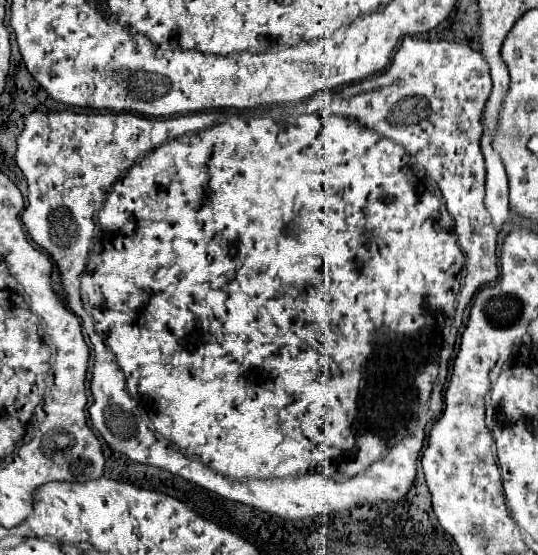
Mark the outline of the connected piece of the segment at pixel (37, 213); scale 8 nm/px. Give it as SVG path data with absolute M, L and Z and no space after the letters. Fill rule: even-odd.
M405 36L397 54L393 56L393 62L377 76L373 78L367 78L367 80L361 80L361 82L355 82L353 86L347 86L343 88L341 92L335 92L335 96L331 98L331 104L323 104L325 110L329 110L331 114L325 114L325 112L319 112L321 104L319 104L319 94L315 94L313 98L310 98L303 104L297 104L301 106L302 110L299 112L299 108L295 106L295 112L299 114L297 118L293 114L289 114L285 110L285 114L275 108L263 116L231 116L227 118L223 124L215 124L211 128L205 130L205 124L207 124L207 116L205 112L199 112L199 114L187 114L187 116L173 116L173 118L167 118L167 120L159 120L159 118L145 118L145 116L137 116L137 114L129 114L129 112L119 112L119 114L113 114L113 112L107 112L107 114L91 114L91 112L85 112L85 114L79 114L79 112L73 112L73 110L63 110L63 112L33 112L25 118L25 128L21 132L21 136L17 138L17 166L21 168L25 180L27 180L27 186L29 186L29 204L27 208L23 210L21 214L21 222L25 224L27 232L31 234L31 238L45 250L51 254L53 262L57 264L59 272L61 272L61 280L63 280L63 292L67 294L67 304L69 308L78 318L81 320L81 325L85 328L87 336L89 336L89 342L93 344L93 352L95 352L95 364L93 364L93 380L91 380L91 392L93 392L93 406L89 408L89 418L91 418L91 424L93 428L103 436L103 440L109 444L111 450L119 452L119 454L125 454L129 460L133 462L139 462L139 464L147 464L147 466L155 466L155 468L163 468L163 470L169 470L171 474L177 474L193 484L199 484L201 488L207 488L223 498L229 498L229 500L235 500L235 502L241 502L241 504L247 504L251 508L259 508L267 514L273 514L273 516L279 516L279 518L285 518L285 520L303 520L303 518L313 518L313 516L321 516L321 514L339 514L339 512L345 512L345 510L351 510L359 504L377 504L377 502L397 502L401 500L409 488L413 486L415 482L415 476L417 476L417 456L423 448L423 440L425 440L425 426L429 422L433 422L439 414L441 414L441 386L437 386L437 376L439 376L439 366L441 366L441 358L445 354L445 350L451 354L453 348L445 348L447 342L449 342L449 336L451 336L451 324L453 324L453 318L455 318L455 326L461 326L461 318L463 318L463 312L467 308L467 304L471 302L473 294L487 286L489 282L495 282L497 276L499 276L499 270L497 270L497 256L495 256L495 246L497 246L497 234L491 226L491 216L487 214L487 208L483 204L483 196L485 196L485 162L483 162L483 154L479 150L479 134L481 134L481 124L479 124L479 114L485 106L485 100L487 100L487 94L491 92L491 76L489 76L489 66L487 62L483 60L483 56L469 48L467 44L463 42L445 42L445 40L437 40L437 42L429 42L429 40L421 40L421 38L413 38L413 36ZM81 290L85 292L87 296L87 302L91 306L91 316L93 316L93 322L95 322L95 330L91 326L91 318L86 313L83 302L81 302Z

